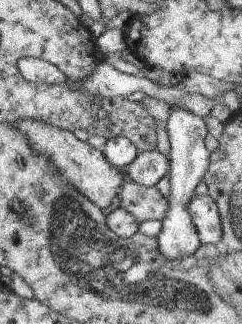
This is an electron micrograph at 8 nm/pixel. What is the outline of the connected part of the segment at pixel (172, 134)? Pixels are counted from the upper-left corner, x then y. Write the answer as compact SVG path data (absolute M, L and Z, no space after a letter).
M179 103L178 106L170 106L170 115L166 119L165 130L170 142L170 151L167 155L169 166L168 174L168 197L164 218L161 220L161 229L157 234L156 243L159 258L167 260L180 260L193 255L201 245L199 243L194 225L191 223L187 206L194 195L194 188L207 171L209 162L209 152L203 145L204 136L207 133L206 127L200 116L193 115L189 110L185 110Z

